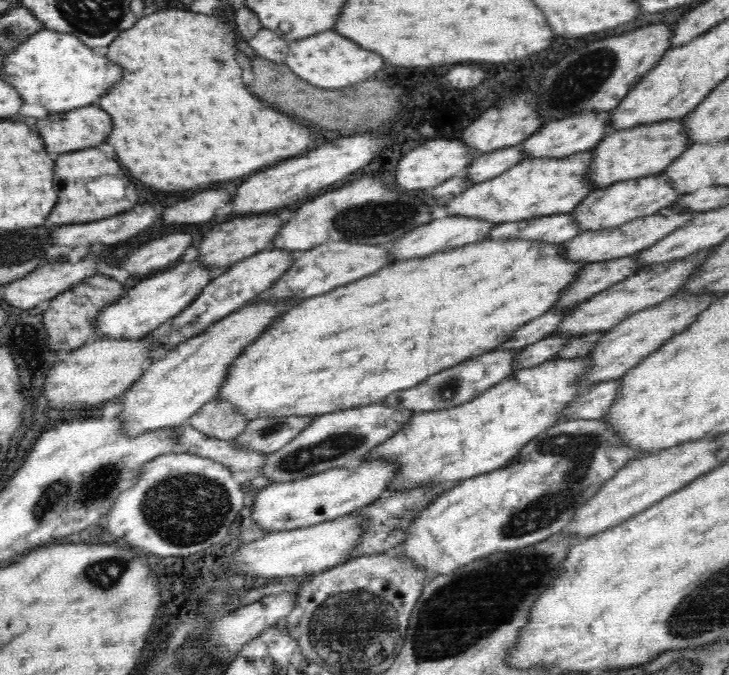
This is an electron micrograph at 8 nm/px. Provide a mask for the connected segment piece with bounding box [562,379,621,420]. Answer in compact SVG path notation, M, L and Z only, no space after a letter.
M608 380L598 386L592 386L570 402L562 412L562 420L572 419L602 419L606 410L616 402L621 380Z

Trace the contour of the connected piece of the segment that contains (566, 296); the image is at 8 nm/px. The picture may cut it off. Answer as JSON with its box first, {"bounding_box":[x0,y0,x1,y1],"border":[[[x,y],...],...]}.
{"bounding_box":[552,255,638,309],"border":[[[636,255],[588,263],[578,272],[576,284],[560,296],[560,302],[552,306],[552,309],[568,309],[576,303],[582,303],[638,270]]]}

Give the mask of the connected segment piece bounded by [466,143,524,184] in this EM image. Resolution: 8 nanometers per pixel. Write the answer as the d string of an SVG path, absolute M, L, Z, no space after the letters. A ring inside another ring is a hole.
M522 143L516 146L493 150L486 154L478 154L467 169L466 177L473 184L496 178L519 164L524 158Z

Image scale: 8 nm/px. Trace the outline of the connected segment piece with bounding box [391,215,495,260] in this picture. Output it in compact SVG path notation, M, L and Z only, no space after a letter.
M460 215L447 216L444 219L434 219L424 226L414 228L404 238L400 238L400 242L394 242L391 250L394 252L394 258L398 258L398 260L411 259L416 256L428 256L428 254L434 254L438 250L450 250L451 248L485 240L489 236L490 230L494 227L495 224L490 223L490 221L482 221Z

